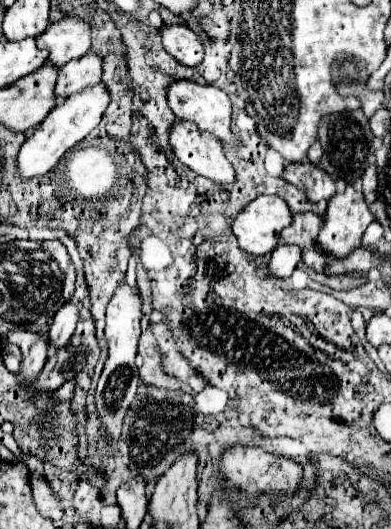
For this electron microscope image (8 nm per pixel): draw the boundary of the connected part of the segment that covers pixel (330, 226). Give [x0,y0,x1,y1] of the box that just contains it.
[317,185,373,259]

